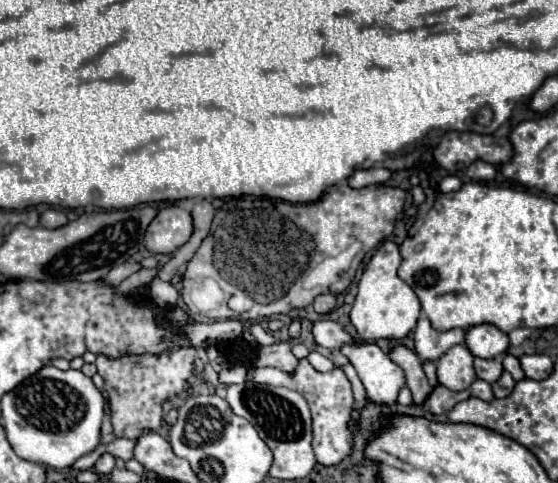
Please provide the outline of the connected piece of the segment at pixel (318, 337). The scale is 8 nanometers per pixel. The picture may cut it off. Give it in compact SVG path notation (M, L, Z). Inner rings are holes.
M319 320L313 324L313 338L319 346L341 348L343 344L353 342L353 336L333 320Z

